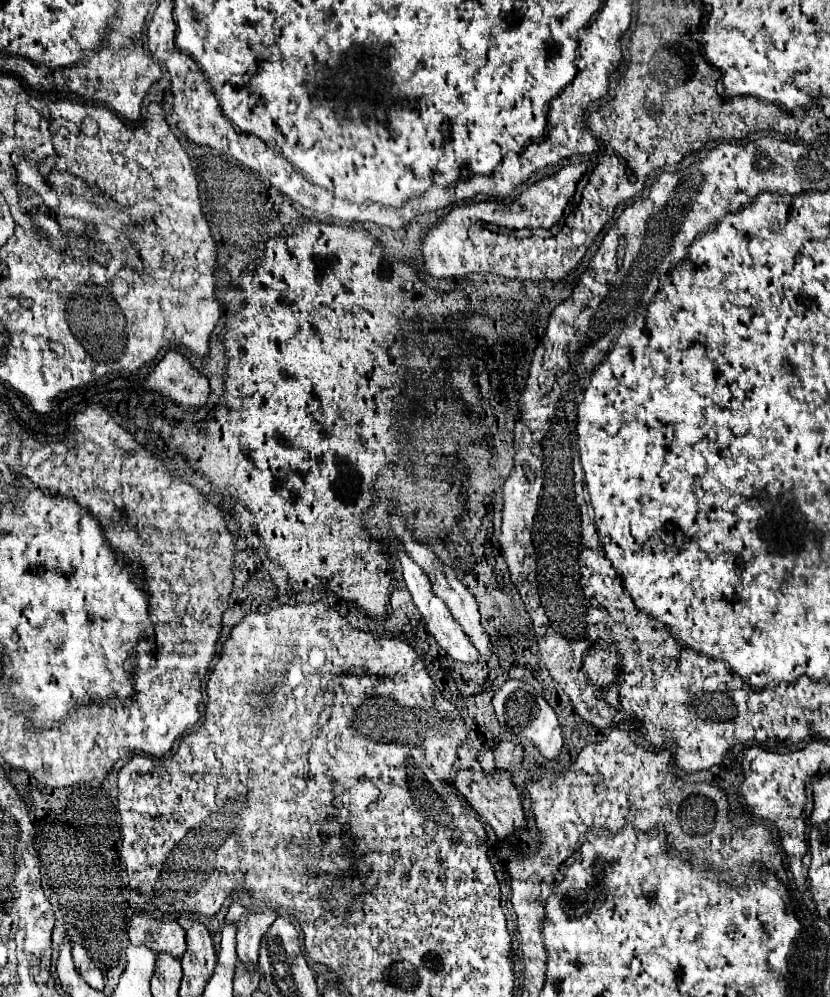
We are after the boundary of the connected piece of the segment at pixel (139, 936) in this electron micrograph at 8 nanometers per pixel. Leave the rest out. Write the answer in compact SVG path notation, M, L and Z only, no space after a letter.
M144 910L134 912L130 918L128 936L132 944L144 944L154 952L170 952L178 958L186 948L184 928L176 920L156 920Z

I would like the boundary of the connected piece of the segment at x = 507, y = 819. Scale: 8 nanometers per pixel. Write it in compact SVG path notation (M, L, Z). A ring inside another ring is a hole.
M462 768L456 772L454 786L460 790L460 794L470 802L470 806L494 828L496 836L504 840L512 830L526 826L526 818L522 812L522 800L520 794L512 782L510 772L496 770L496 772L482 772L482 770L472 770L472 768Z

